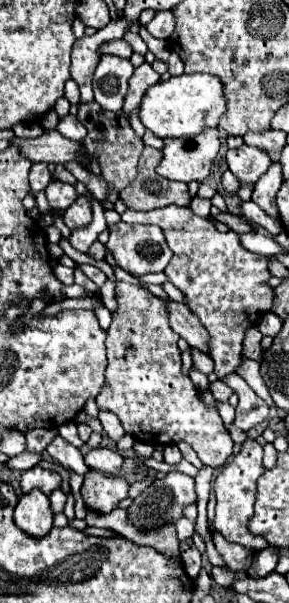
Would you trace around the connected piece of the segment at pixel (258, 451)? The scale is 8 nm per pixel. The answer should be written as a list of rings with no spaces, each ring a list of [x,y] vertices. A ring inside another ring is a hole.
[[[248,439],[242,445],[240,453],[234,459],[230,459],[230,463],[214,479],[214,493],[216,493],[216,499],[218,499],[216,519],[214,519],[216,529],[224,535],[226,541],[244,545],[252,551],[260,551],[260,549],[268,547],[268,543],[262,541],[262,537],[252,535],[246,527],[248,519],[254,513],[252,507],[254,507],[254,499],[256,499],[256,481],[264,471],[266,471],[266,467],[262,465],[262,445],[258,445],[254,439]]]

